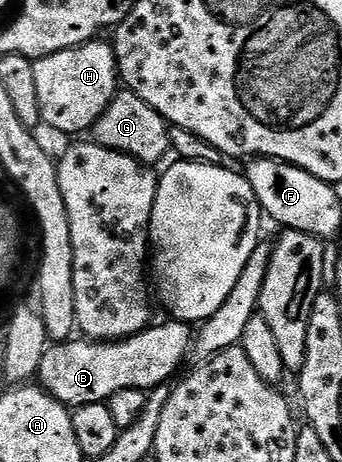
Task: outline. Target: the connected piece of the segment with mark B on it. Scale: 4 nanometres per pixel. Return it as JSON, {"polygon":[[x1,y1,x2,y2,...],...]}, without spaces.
{"polygon":[[167,318,164,324,152,323,144,332,138,332,124,340,108,342,106,340,72,338,55,342,45,350,44,357,41,358,37,380,44,392,72,410,81,406,108,403,113,398,113,394,117,394,121,390,141,390,148,393,151,389,176,379,175,371,182,366,183,360,185,364,188,359,192,339,193,328,190,323]]}

